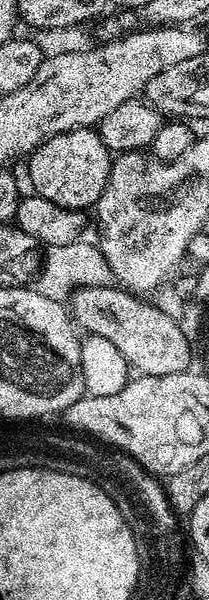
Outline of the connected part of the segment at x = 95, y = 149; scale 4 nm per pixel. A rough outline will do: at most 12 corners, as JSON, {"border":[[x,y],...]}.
{"border":[[98,130],[54,135],[26,160],[30,190],[94,208],[112,152]]}

